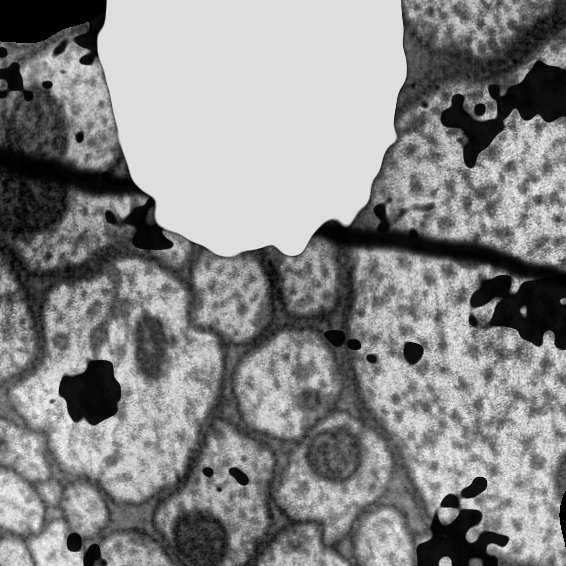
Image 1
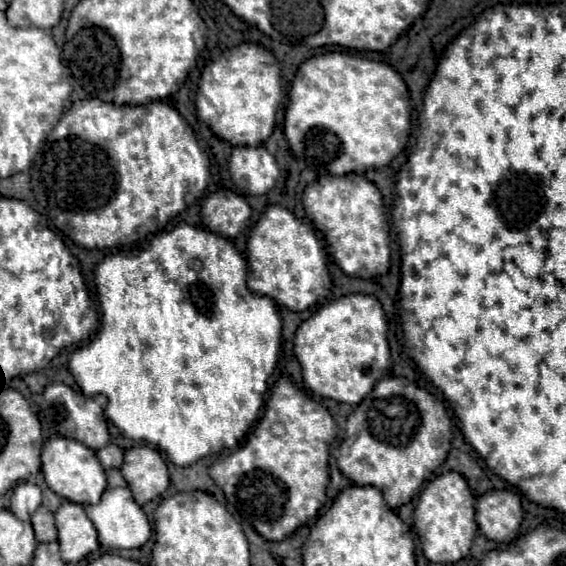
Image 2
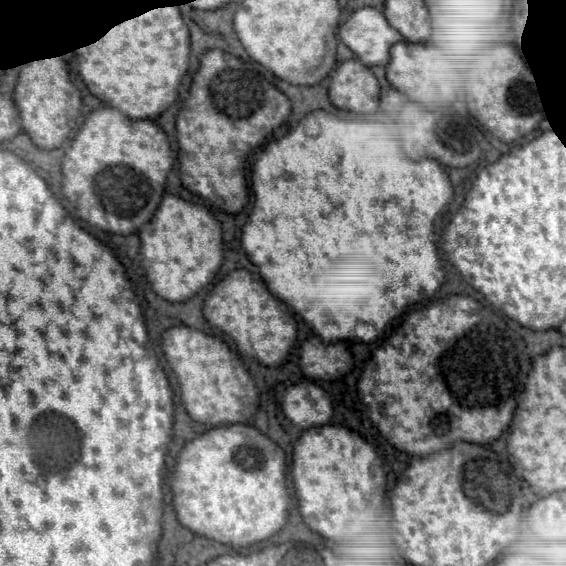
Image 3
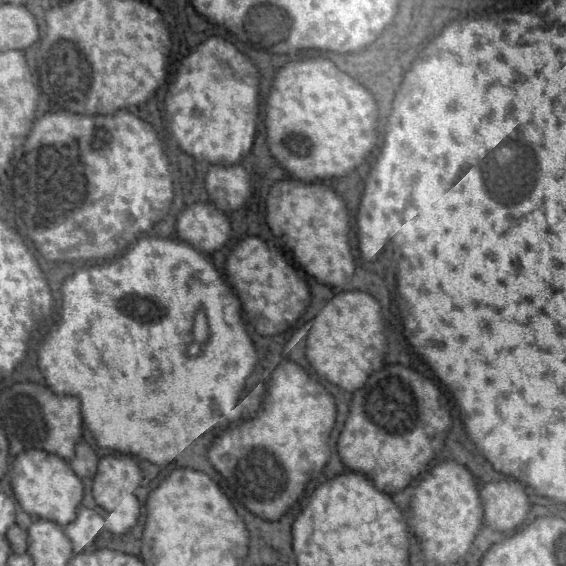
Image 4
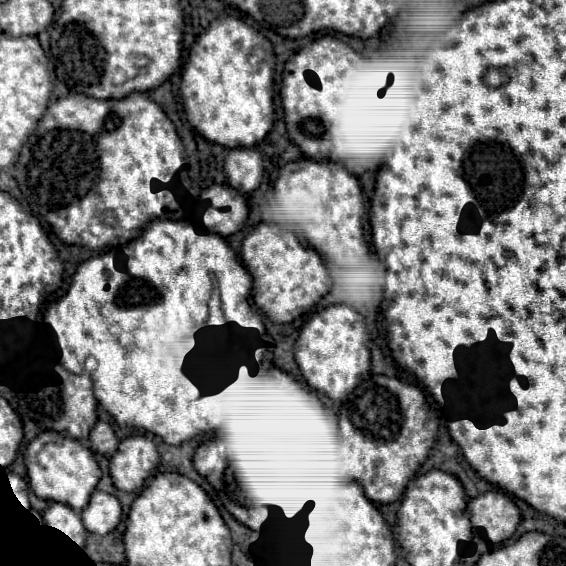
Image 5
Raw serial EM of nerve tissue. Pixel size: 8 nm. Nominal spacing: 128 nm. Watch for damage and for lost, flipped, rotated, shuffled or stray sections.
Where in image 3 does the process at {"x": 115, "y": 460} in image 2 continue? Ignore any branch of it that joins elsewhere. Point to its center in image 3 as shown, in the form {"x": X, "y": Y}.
{"x": 390, "y": 101}

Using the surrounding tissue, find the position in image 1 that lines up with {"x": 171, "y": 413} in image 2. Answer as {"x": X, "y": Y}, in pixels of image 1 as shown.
{"x": 114, "y": 444}

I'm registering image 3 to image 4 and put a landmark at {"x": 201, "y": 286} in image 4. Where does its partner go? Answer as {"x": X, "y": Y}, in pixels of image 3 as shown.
{"x": 311, "y": 305}

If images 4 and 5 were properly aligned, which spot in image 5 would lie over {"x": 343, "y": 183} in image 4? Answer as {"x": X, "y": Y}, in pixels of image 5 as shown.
{"x": 357, "y": 170}

